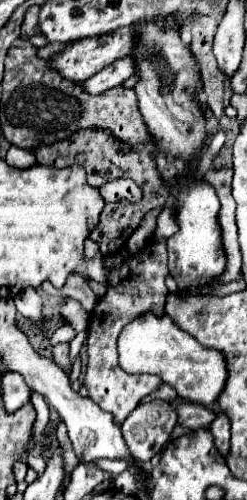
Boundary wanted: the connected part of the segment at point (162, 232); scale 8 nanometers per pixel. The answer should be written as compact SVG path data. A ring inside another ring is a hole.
M163 208L159 218L157 218L157 230L153 236L157 236L159 240L167 240L171 238L175 232L179 230L177 222L175 222L175 208Z

